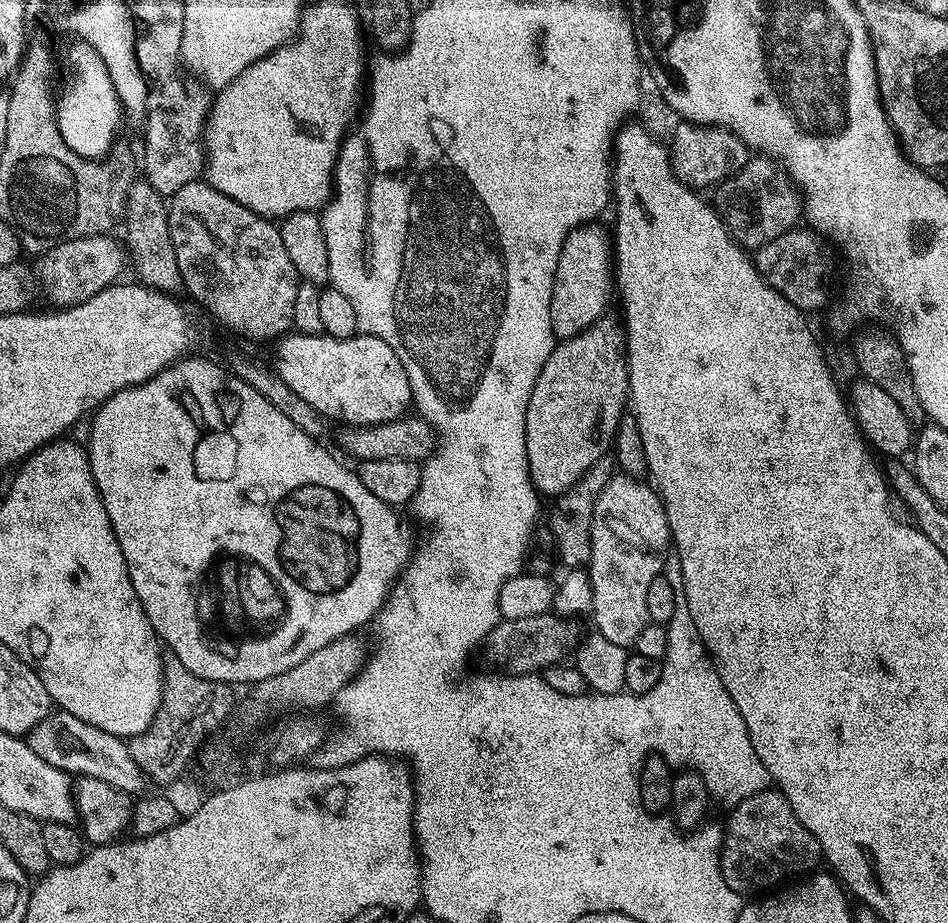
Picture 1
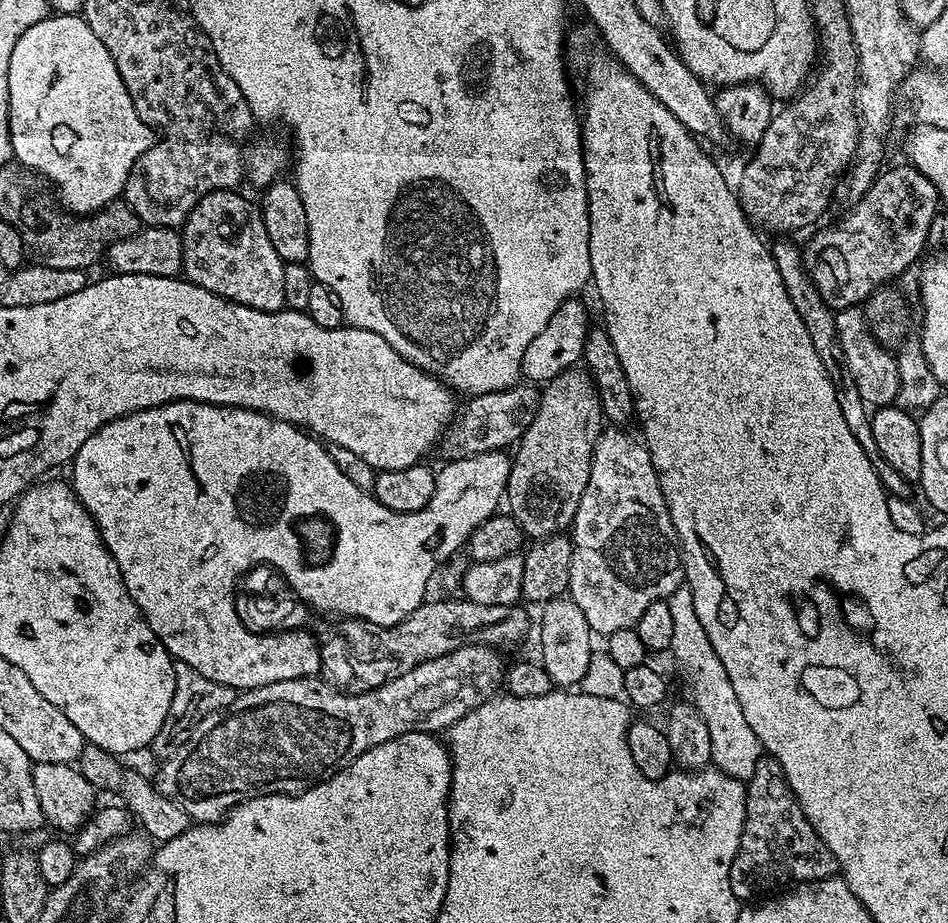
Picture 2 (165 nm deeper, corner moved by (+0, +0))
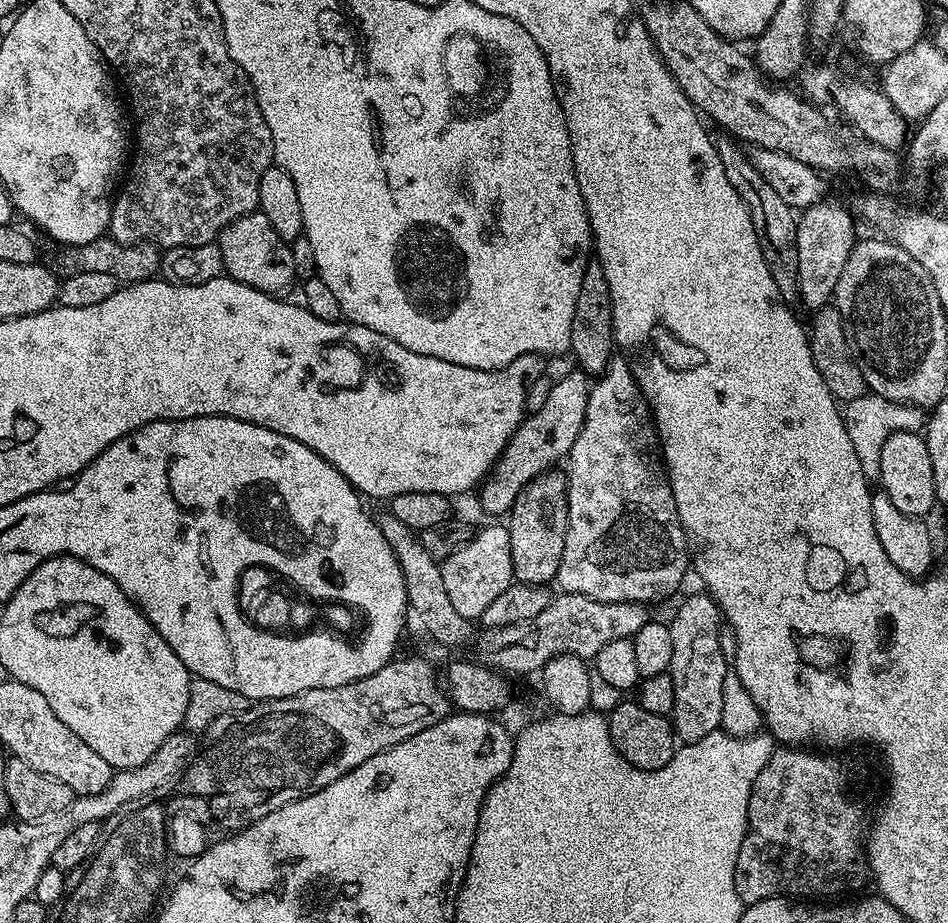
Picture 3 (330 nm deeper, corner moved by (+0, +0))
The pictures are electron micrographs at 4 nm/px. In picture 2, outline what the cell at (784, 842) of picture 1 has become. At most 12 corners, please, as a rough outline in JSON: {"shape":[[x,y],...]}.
{"shape":[[762,755],[730,866],[741,902],[828,880],[830,854]]}

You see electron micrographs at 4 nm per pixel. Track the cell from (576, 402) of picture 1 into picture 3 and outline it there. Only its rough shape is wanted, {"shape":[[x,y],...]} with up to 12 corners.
{"shape":[[535,476],[507,513],[513,581],[562,566],[568,478]]}

